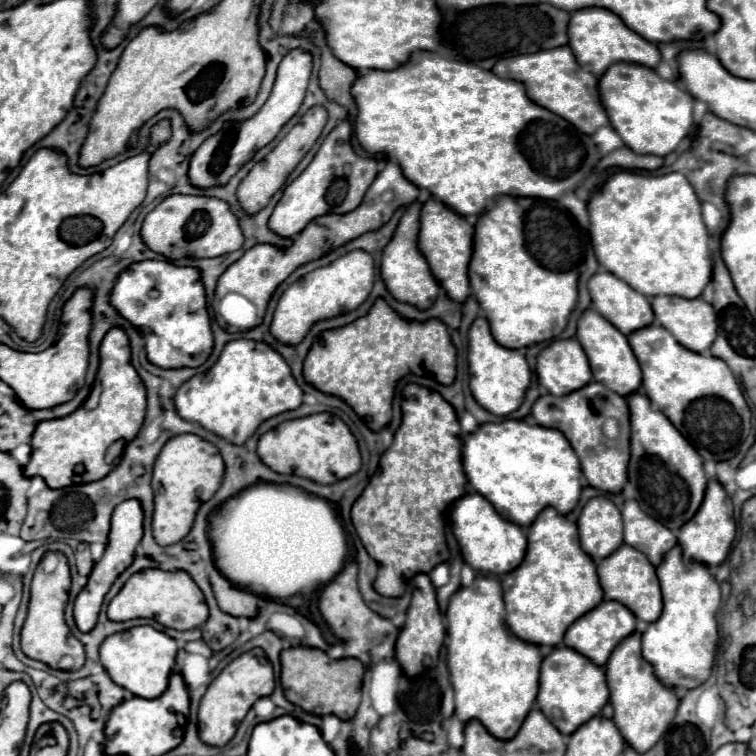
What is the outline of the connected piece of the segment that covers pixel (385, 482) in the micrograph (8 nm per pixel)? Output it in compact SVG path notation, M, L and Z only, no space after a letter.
M413 383L405 387L413 387L413 396L403 401L401 426L395 432L393 444L383 452L377 472L353 504L351 518L363 546L379 564L393 564L393 568L401 568L401 572L427 574L439 562L449 560L449 550L445 544L443 510L447 518L449 506L465 494L467 480L461 466L461 438L455 408L449 402L445 402L439 392Z

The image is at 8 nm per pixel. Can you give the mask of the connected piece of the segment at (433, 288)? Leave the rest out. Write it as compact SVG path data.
M413 202L407 206L405 214L401 216L401 222L391 238L391 242L383 250L383 260L381 260L381 276L391 290L391 294L407 304L413 304L417 308L429 308L437 294L439 294L439 284L435 276L431 274L431 268L421 254L417 246L417 234L419 234L419 214L421 214L421 202Z

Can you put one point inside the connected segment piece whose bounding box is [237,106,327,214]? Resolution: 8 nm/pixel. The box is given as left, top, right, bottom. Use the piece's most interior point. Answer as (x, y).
(266, 177)

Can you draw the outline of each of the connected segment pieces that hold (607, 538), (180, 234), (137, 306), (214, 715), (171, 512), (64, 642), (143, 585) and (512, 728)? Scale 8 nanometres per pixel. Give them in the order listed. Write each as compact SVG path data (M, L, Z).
M605 496L591 498L579 516L581 548L593 558L601 560L611 556L623 544L621 512Z
M171 194L161 204L157 204L145 216L141 236L153 252L159 252L169 260L175 260L183 254L195 258L223 256L227 252L239 250L245 240L239 226L239 218L231 212L225 200L187 194Z
M167 260L135 262L117 278L111 300L117 312L143 332L149 362L161 368L195 368L209 358L213 332L199 268L175 266Z
M253 648L227 664L221 674L209 684L199 706L199 736L205 744L225 746L237 732L239 722L245 718L255 700L269 696L275 688L275 674L269 658L261 648Z
M197 434L173 436L161 450L153 468L153 492L155 492L155 514L153 534L157 544L169 546L185 538L193 526L195 514L203 502L207 502L221 486L225 474L225 462L219 450L199 438Z
M63 556L55 572L45 572L41 566L35 570L33 584L31 584L31 602L29 602L29 614L21 630L21 648L29 658L41 660L51 668L59 668L59 660L63 656L73 658L73 668L80 669L86 661L83 644L71 633L69 626L65 624L63 610L69 598L69 588L71 588L71 574L69 574L69 564L67 558Z
M149 568L133 574L125 582L121 592L111 600L107 608L107 616L117 622L133 620L133 618L153 618L167 628L191 630L205 624L205 620L209 618L209 608L203 598L203 592L185 570L165 572L159 568Z
M479 574L469 588L451 596L447 608L447 656L449 676L455 692L455 716L467 724L479 720L497 740L511 740L533 708L539 684L539 648L515 638L505 626L505 604L501 584Z

